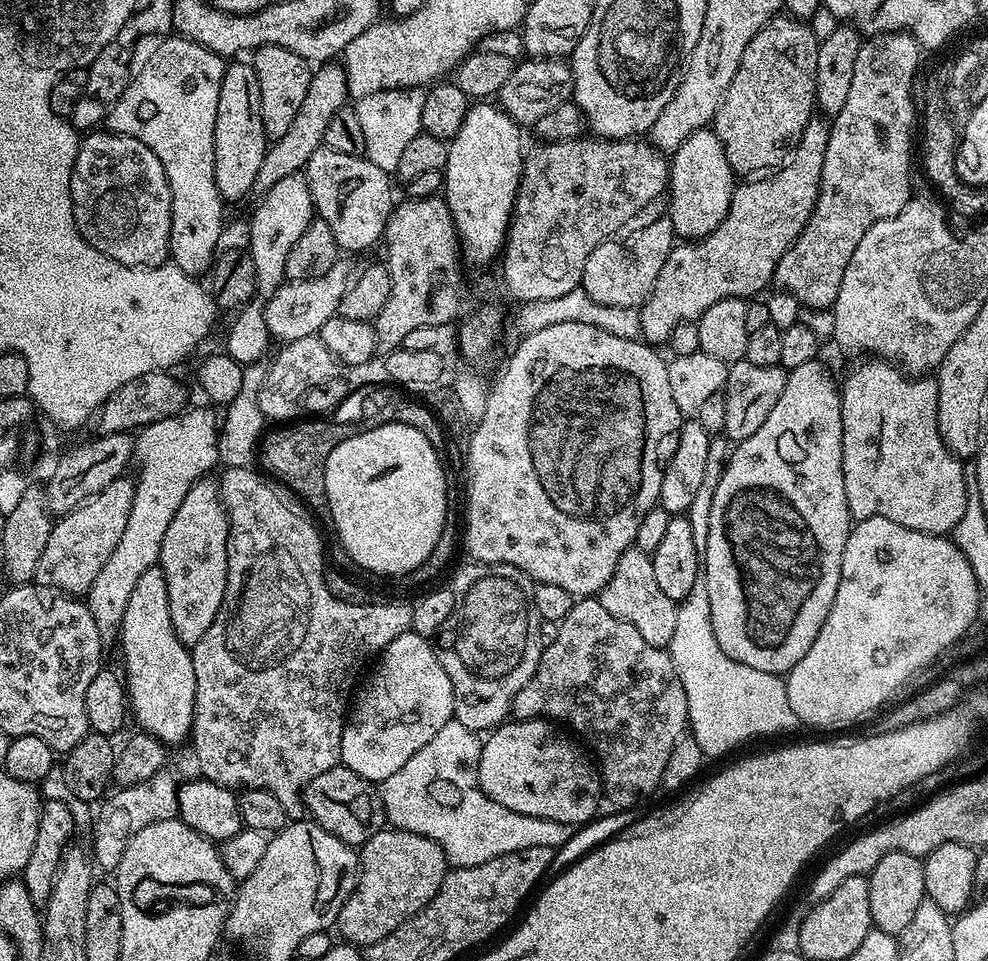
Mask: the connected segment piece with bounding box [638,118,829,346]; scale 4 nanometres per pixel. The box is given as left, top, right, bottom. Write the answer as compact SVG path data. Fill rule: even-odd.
M819 119L809 120L800 143L781 167L763 178L752 178L733 187L730 210L709 236L672 247L654 290L638 308L641 337L647 343L667 345L670 334L680 324L699 320L714 302L735 296L752 298L773 283L782 254L802 234L820 193L829 125Z

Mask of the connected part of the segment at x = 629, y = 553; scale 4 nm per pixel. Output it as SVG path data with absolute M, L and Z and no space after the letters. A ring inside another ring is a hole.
M635 546L627 548L622 554L622 558L618 558L618 566L614 566L614 574L610 578L610 582L606 582L606 586L598 593L598 599L602 606L606 606L606 610L610 610L610 614L614 614L614 618L634 626L634 630L638 630L638 634L642 634L642 638L650 646L667 649L668 645L672 643L677 605L668 600L666 594L662 594L662 590L659 589L658 582L654 579L654 566L649 553L642 552Z

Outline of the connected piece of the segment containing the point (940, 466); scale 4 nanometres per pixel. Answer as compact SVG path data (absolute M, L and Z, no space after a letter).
M868 358L840 388L842 410L842 478L846 486L848 515L859 522L866 518L890 518L898 526L922 530L922 534L942 536L951 533L966 510L966 478L961 457L944 445L938 430L938 386L928 374L910 378L895 363Z

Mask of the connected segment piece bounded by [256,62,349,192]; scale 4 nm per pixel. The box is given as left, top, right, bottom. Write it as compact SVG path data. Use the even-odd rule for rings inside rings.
M336 62L319 65L312 73L310 87L306 90L305 101L302 102L297 117L293 119L293 125L286 130L280 140L273 141L269 145L268 152L263 158L262 167L258 170L256 188L265 192L282 178L305 169L310 155L323 145L326 128L329 126L330 120L340 108L347 105L348 99L348 83L343 67Z

